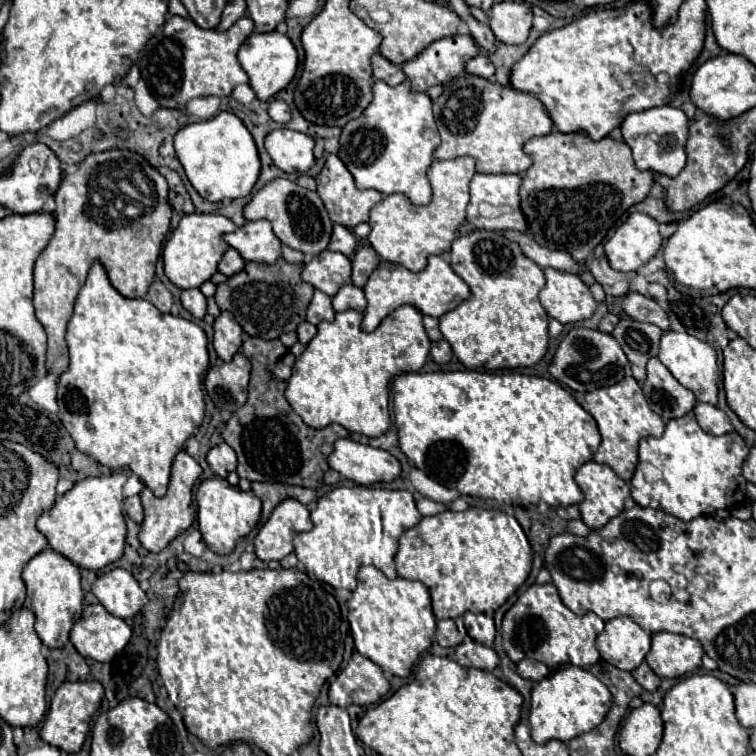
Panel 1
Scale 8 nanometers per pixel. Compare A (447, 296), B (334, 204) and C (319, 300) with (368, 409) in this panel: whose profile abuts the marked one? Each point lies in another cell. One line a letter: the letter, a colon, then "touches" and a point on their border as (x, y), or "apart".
A: touches (387, 315)
B: apart
C: touches (327, 320)

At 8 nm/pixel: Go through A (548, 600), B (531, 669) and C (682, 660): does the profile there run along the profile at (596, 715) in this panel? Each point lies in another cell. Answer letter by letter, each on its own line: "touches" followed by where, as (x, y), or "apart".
A: touches (568, 665)
B: touches (544, 677)
C: apart

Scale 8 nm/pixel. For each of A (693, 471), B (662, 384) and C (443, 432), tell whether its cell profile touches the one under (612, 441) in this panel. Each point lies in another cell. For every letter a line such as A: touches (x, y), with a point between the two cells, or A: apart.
A: touches (638, 449)
B: touches (650, 405)
C: touches (597, 427)

